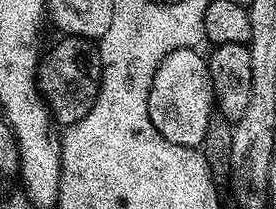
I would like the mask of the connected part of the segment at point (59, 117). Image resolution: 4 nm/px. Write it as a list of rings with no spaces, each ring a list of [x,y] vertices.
[[[74,36],[60,37],[60,42],[51,46],[51,51],[44,53],[39,62],[39,93],[42,94],[52,119],[66,128],[77,124],[77,120],[85,120],[89,116],[93,104],[97,104],[97,96],[101,92],[101,76],[103,65],[99,55],[99,47],[92,39]]]

